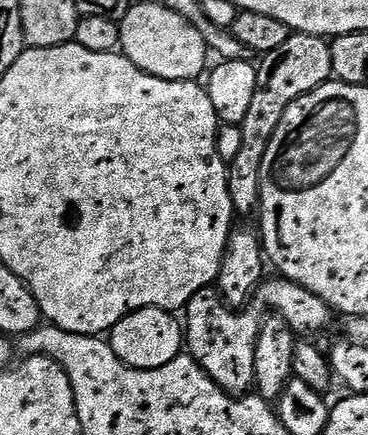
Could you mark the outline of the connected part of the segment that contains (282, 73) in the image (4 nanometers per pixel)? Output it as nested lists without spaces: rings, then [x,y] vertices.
[[[293,33],[280,45],[257,63],[257,89],[253,93],[253,102],[249,105],[249,113],[245,113],[245,121],[238,124],[241,129],[241,150],[229,165],[227,180],[229,181],[229,197],[235,206],[236,216],[254,216],[261,201],[261,165],[265,161],[265,153],[269,153],[269,141],[273,141],[273,133],[277,133],[277,125],[281,125],[281,117],[285,117],[285,109],[293,105],[305,93],[317,89],[332,78],[333,57],[331,44],[321,35],[300,35]]]

